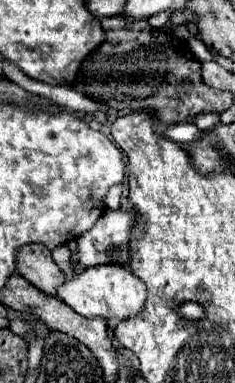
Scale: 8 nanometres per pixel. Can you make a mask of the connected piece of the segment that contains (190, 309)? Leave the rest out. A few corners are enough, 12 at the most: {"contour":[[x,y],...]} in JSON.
{"contour":[[183,302],[177,314],[187,320],[201,320],[205,308],[197,302]]}

